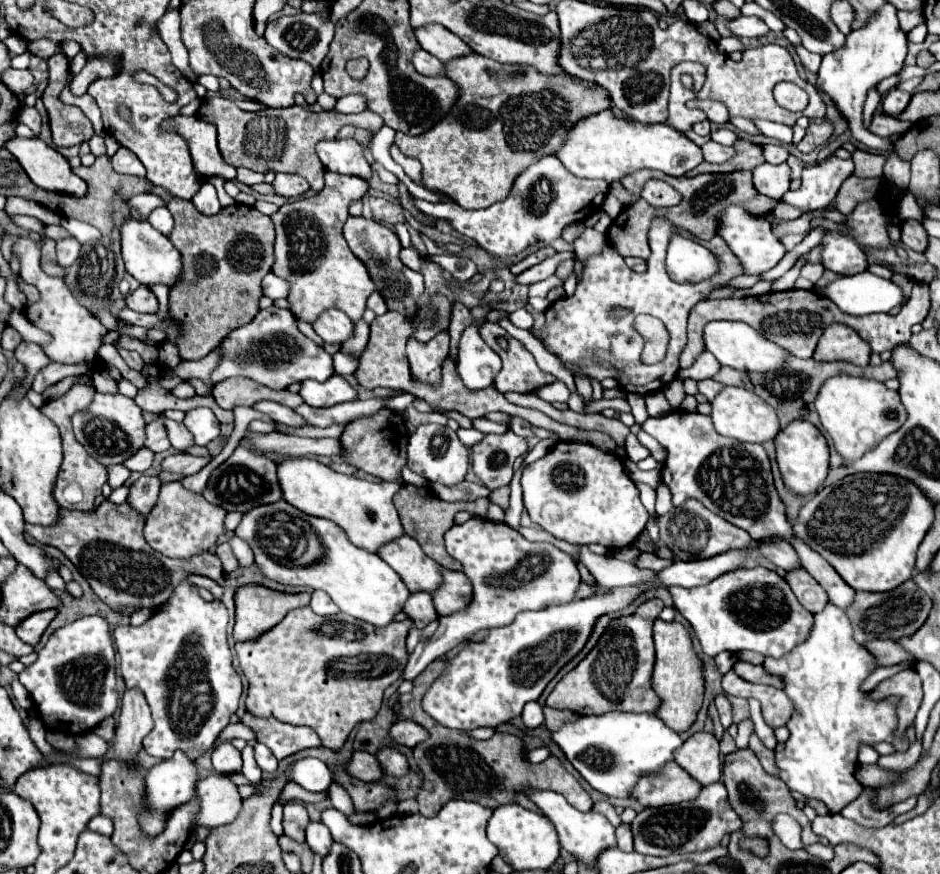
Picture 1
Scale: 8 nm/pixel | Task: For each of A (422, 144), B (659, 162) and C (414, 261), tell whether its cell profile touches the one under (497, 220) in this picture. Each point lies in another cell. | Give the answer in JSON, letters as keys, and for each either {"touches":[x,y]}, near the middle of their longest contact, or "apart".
{"A":{"touches":[509,191]},"B":{"touches":[579,176]},"C":"apart"}

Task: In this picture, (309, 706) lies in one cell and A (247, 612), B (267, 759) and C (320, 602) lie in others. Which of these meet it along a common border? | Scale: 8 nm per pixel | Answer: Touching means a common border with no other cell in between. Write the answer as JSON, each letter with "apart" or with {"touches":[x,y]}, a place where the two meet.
{"A":{"touches":[273,627]},"B":"apart","C":{"touches":[320,614]}}

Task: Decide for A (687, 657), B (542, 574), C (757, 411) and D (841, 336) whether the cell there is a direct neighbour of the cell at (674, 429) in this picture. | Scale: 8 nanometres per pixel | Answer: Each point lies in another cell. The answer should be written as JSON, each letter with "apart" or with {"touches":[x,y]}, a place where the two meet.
{"A":"apart","B":"apart","C":{"touches":[730,437]},"D":"apart"}

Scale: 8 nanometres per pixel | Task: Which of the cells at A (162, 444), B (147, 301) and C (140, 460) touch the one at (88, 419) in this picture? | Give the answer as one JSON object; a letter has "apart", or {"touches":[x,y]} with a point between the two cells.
{"A":{"touches":[145,435]},"B":"apart","C":{"touches":[132,454]}}

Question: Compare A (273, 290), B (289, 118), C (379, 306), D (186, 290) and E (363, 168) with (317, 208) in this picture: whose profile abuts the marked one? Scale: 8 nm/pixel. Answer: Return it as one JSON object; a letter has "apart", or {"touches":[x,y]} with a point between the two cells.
{"A":{"touches":[285,280]},"B":{"touches":[324,181]},"C":{"touches":[368,296]},"D":{"touches":[274,242]},"E":{"touches":[348,174]}}

